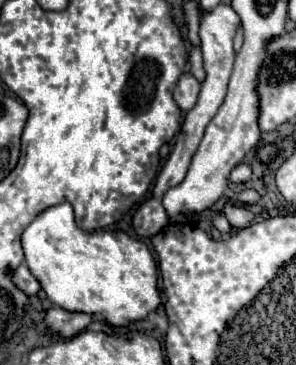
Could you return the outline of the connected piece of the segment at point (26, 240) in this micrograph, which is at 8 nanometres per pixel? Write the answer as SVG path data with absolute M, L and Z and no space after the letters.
M68 201L36 215L22 231L22 249L30 273L46 297L62 309L102 315L110 325L122 327L144 319L160 305L158 269L150 249L124 231L80 229Z

